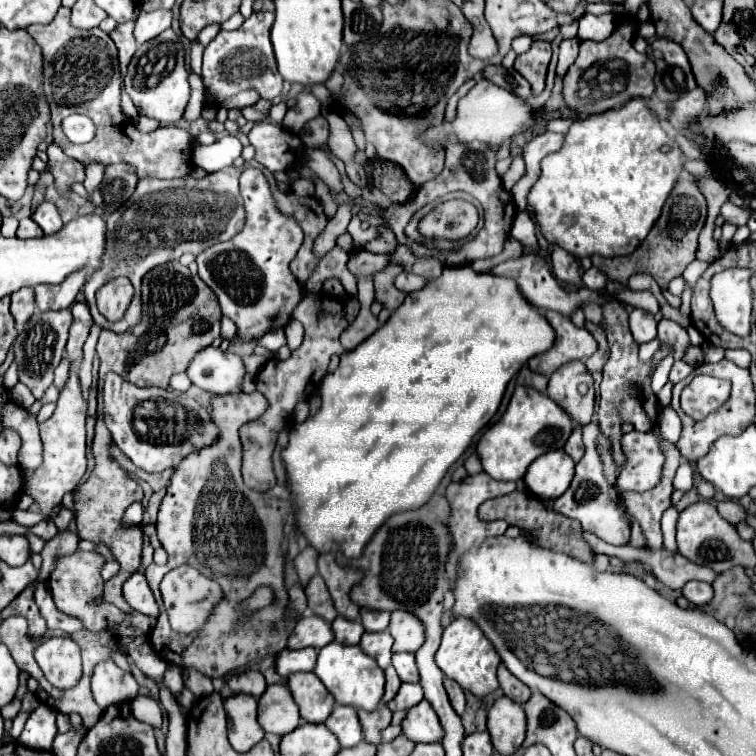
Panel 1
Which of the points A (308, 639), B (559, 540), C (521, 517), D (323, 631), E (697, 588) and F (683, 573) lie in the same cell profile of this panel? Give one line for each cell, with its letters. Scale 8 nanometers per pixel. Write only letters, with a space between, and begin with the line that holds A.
A D
B C
E
F

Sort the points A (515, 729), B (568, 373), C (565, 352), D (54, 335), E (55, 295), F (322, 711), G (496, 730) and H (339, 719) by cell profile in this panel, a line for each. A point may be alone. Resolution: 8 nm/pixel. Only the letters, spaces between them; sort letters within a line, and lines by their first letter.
A G
B
C
D
E
F
H

